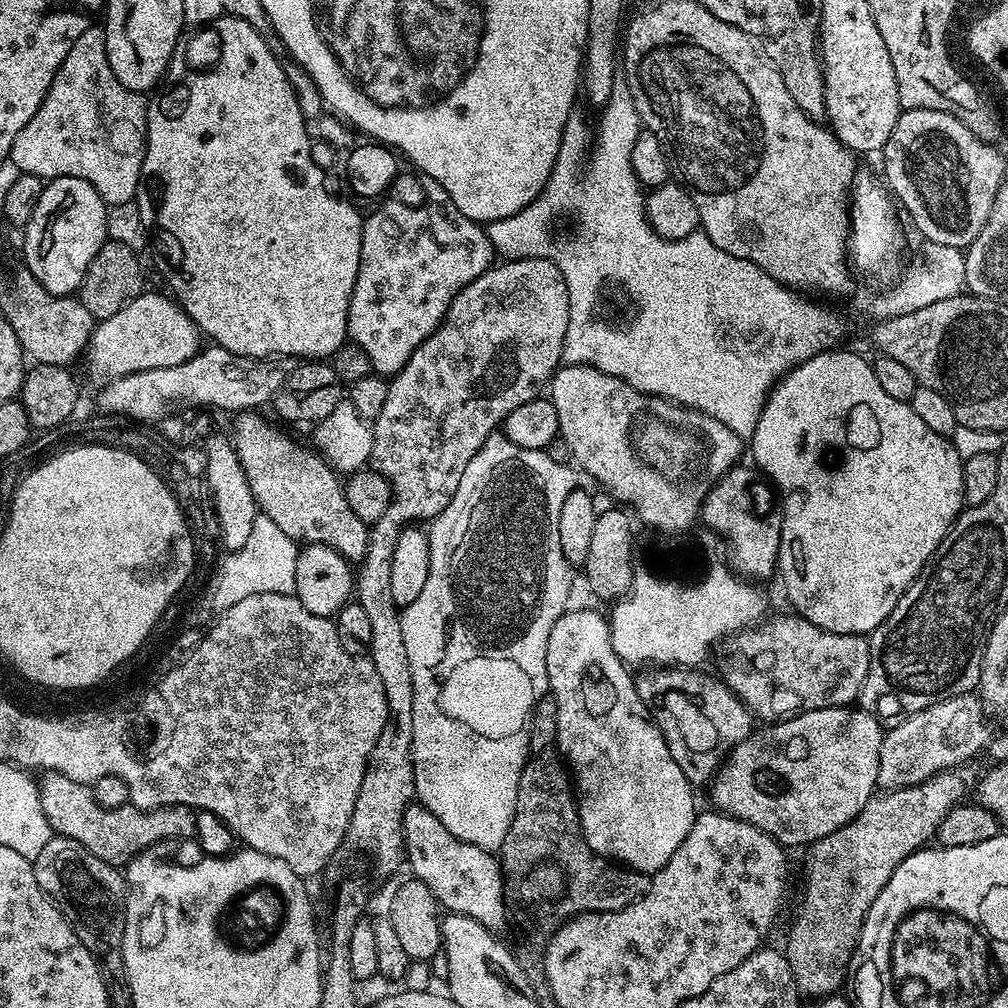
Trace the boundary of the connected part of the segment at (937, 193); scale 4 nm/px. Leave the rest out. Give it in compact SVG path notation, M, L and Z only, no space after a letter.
M942 110L901 111L882 153L883 179L925 241L964 250L982 234L982 226L994 210L994 198L1006 183L1004 156L996 147L970 134L958 118Z

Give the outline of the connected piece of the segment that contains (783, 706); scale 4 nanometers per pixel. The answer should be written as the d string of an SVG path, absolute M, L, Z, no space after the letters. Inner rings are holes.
M799 614L776 616L737 632L727 641L728 649L720 660L719 679L724 681L740 701L752 711L760 722L788 720L810 710L842 708L857 699L866 682L866 670L870 670L870 650L864 636L854 634L834 634L814 626Z

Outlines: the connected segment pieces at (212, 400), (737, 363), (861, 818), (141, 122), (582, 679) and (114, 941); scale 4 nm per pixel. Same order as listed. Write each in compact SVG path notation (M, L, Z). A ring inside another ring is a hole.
M219 346L211 347L197 352L195 358L182 362L182 366L142 370L129 376L109 379L105 383L108 385L96 396L96 404L100 407L97 409L109 416L126 416L133 422L152 422L148 420L162 419L168 408L175 404L205 404L208 408L221 408L229 414L248 409L260 410L263 409L263 404L271 405L278 394L281 381L251 376L251 372L267 370L267 359L234 354ZM244 396L249 396L248 404L244 401Z
M618 82L614 86L610 98L599 109L599 112L600 133L596 136L596 153L593 154L592 161L589 162L588 169L585 170L581 180L580 163L584 160L584 147L588 144L588 124L584 120L579 120L579 115L573 114L568 117L566 126L562 130L562 142L558 146L558 158L554 162L554 170L550 174L546 186L538 194L538 198L534 198L534 202L530 202L530 206L518 210L518 214L510 214L510 218L487 221L486 231L495 255L504 260L525 260L531 256L550 257L558 266L558 270L562 270L562 278L566 278L568 297L570 298L570 322L566 326L562 357L564 364L585 364L591 368L597 368L599 372L605 372L619 380L625 380L631 388L643 392L649 398L661 396L664 400L685 404L685 409L702 412L705 416L712 416L718 422L730 426L730 430L734 430L734 434L738 434L742 438L751 438L758 426L758 418L761 410L764 409L764 401L767 400L768 393L792 368L797 368L802 362L814 358L814 354L835 349L839 345L836 343L844 336L844 320L840 316L835 316L828 308L819 308L818 305L803 300L803 298L808 298L797 294L793 289L781 284L779 280L775 280L770 274L766 274L766 270L758 267L753 260L737 258L734 254L726 254L726 250L714 246L714 242L710 242L710 238L704 235L703 231L691 232L689 236L681 240L667 240L657 234L647 218L644 217L646 196L630 166L630 150L634 150L634 142L642 131L642 125L627 83ZM564 215L576 215L576 233L566 237L565 240L558 241L552 248L552 223L555 222L556 216Z
M960 770L940 772L921 784L873 794L849 824L844 824L834 830L834 834L826 834L826 838L807 845L808 857L804 860L804 897L801 898L800 909L788 928L788 945L783 945L782 948L790 962L790 970L794 974L794 982L801 997L823 998L839 993L843 984L845 987L852 955L874 898L878 898L882 886L890 882L890 874L894 874L896 867L910 854L925 847L935 837L938 826L942 824L942 818L946 818L946 814L950 814L950 810L967 797L964 796L967 792L969 795L970 780L968 784L962 773Z
M89 26L76 39L74 46L70 46L70 54L66 54L62 66L58 66L54 82L42 106L38 106L38 114L34 114L34 118L30 118L30 122L18 130L10 158L22 174L38 176L45 181L54 180L57 176L82 178L90 182L94 190L98 190L105 204L131 204L136 199L140 185L147 134L148 105L145 97L118 82L106 58L106 34L103 27Z
M576 608L565 611L563 616L554 622L554 630L550 630L550 642L546 642L546 674L548 675L548 692L556 700L558 706L558 734L556 735L555 747L559 755L566 761L571 775L574 777L574 795L576 798L576 809L580 811L580 829L584 831L586 842L590 850L594 850L600 856L606 856L613 862L619 862L637 872L656 873L670 858L674 858L674 850L682 846L686 834L690 834L690 826L698 815L696 800L692 797L694 785L688 781L686 774L682 774L682 766L674 762L670 750L658 730L658 726L649 716L642 698L638 698L636 682L629 665L618 658L618 654L612 645L612 630L609 621L600 612L592 608Z
M53 835L46 846L42 846L42 854L38 854L32 861L34 878L38 878L38 886L42 886L44 893L60 907L61 914L68 919L74 934L90 950L90 954L95 956L101 969L109 977L124 976L124 926L126 917L124 917L124 904L128 900L128 884L124 881L124 872L119 868L110 866L102 862L102 858L94 858L86 846L74 842L68 836Z

